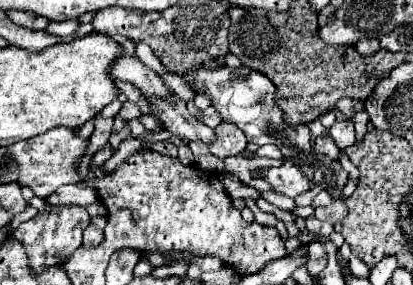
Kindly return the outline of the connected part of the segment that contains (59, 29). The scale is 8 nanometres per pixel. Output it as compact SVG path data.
M68 19L68 21L62 21L62 23L54 23L54 21L52 21L52 23L46 27L46 31L52 33L52 35L56 35L56 37L70 39L70 37L78 31L78 27L80 27L80 21L78 21L78 19Z

